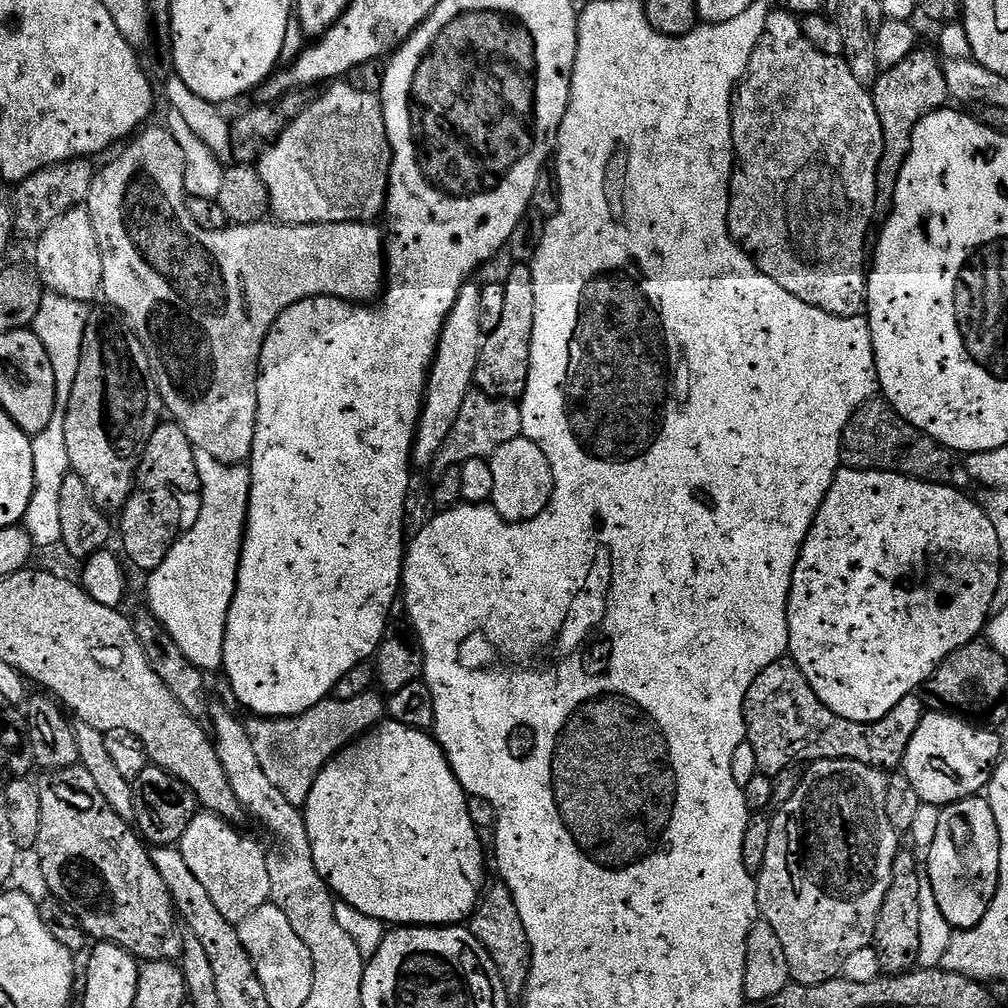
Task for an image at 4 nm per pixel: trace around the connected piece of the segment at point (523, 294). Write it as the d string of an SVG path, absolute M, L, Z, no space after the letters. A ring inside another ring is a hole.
M513 263L511 267L508 277L503 277L502 280L506 290L506 298L502 302L502 322L498 325L498 330L485 335L484 345L480 348L474 384L487 396L497 396L499 400L515 401L523 397L530 378L530 346L534 334L534 274L527 263Z

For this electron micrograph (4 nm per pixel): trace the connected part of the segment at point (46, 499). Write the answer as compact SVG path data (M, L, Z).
M45 291L42 306L38 306L38 318L34 318L31 331L46 346L50 354L50 366L54 366L56 383L56 409L50 426L32 437L34 450L34 494L24 515L22 526L30 534L37 549L57 547L62 538L62 482L72 472L70 454L66 454L66 410L70 402L70 390L74 390L74 378L78 378L78 362L82 358L82 338L86 334L90 308L74 298L62 298L62 294Z

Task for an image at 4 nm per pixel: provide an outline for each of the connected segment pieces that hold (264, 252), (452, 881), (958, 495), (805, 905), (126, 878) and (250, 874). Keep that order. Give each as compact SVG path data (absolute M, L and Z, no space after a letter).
M145 127L127 145L129 148L121 156L114 157L104 169L101 167L90 186L86 207L94 222L94 234L98 238L98 246L102 254L102 278L104 279L102 296L103 299L108 299L105 301L111 307L123 314L124 321L142 342L142 346L150 358L152 376L156 379L156 385L160 391L161 405L166 409L167 415L168 412L172 415L169 417L183 430L186 438L190 438L192 447L196 450L206 450L206 454L213 455L214 458L218 458L218 462L223 464L244 464L251 457L254 446L254 430L258 418L260 355L264 340L270 334L274 322L282 313L290 310L290 306L308 300L312 296L333 296L339 300L353 302L375 301L381 295L386 284L386 236L381 229L381 233L376 229L375 223L282 224L279 222L261 222L229 226L221 232L202 230L202 226L198 226L198 222L194 222L194 218L190 218L189 195L184 191L183 186L183 170L186 166L185 155L182 154L181 147L171 137L166 127L152 127Z
M391 718L385 719L383 722L376 725L370 732L364 733L359 740L352 741L344 751L339 752L333 760L326 765L318 774L318 778L314 782L314 786L310 790L310 798L307 804L304 805L302 811L304 813L304 821L308 827L308 837L310 838L310 846L312 847L312 857L314 858L314 866L318 870L318 874L326 881L328 887L343 903L354 906L354 910L362 910L362 914L370 914L370 918L378 918L384 921L388 926L460 926L465 923L475 912L477 904L480 902L480 897L485 891L486 883L484 884L484 844L480 841L482 836L481 829L474 826L474 822L470 820L470 810L468 809L469 795L464 791L464 787L458 782L458 778L454 774L454 770L450 766L450 762L446 758L446 754L442 750L442 746L436 741L435 735L429 734L422 728L411 728L410 726L402 726L397 720Z
M841 467L810 526L808 537L804 539L800 557L794 566L792 589L788 599L788 656L792 663L798 666L798 670L802 670L814 694L818 694L820 701L831 712L850 722L878 722L886 718L886 714L890 714L890 710L894 710L894 706L898 706L902 698L913 695L920 690L916 688L922 687L923 684L925 687L931 681L937 666L947 656L954 654L954 650L973 643L985 631L990 602L993 601L994 592L998 587L1001 569L1000 543L998 533L994 531L994 522L990 522L990 518L977 501L975 504L966 493L959 492L956 486L927 484L889 472L863 472Z
M817 760L803 773L798 790L794 790L794 798L779 805L777 812L780 813L772 816L770 843L766 845L766 862L755 877L759 919L774 926L774 934L778 934L778 939L782 942L782 950L786 954L786 962L790 966L790 974L795 983L802 986L818 986L822 982L837 979L842 966L856 951L873 947L878 914L882 910L882 902L886 902L886 890L890 890L890 878L894 874L894 858L902 850L901 833L896 832L894 826L890 826L890 818L886 814L887 785L888 776L879 768L871 768L853 760Z
M83 764L57 768L45 776L38 784L42 827L34 855L40 859L49 893L79 914L80 924L93 941L124 948L140 962L179 961L184 951L176 903L137 829L110 810L110 802L102 798Z
M201 811L186 826L186 834L182 834L178 845L182 858L186 858L186 866L194 873L194 878L202 882L206 894L218 906L222 918L239 926L254 910L269 903L270 870L265 849L260 849L256 840L243 836L235 823L216 816L213 812Z

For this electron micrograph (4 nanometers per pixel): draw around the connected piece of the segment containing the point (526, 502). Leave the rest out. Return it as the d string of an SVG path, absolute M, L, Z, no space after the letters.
M523 435L518 436L500 446L488 461L494 477L494 494L490 503L502 519L520 524L533 520L548 508L553 496L553 471L549 459L537 443Z

